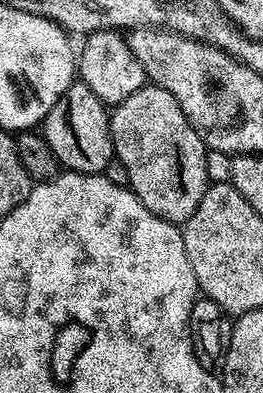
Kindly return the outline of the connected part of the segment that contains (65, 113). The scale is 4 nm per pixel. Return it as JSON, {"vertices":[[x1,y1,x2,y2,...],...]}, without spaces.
{"vertices":[[76,79,44,118,42,132,50,143,57,162,65,170,100,175,114,159,109,120,110,113,104,102,98,99,98,95,94,95,94,91,88,85]]}

